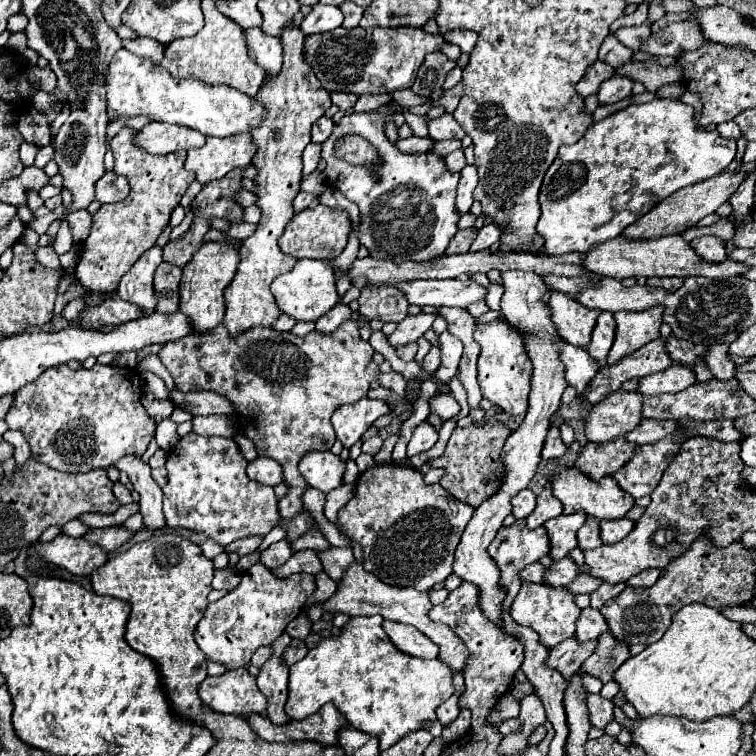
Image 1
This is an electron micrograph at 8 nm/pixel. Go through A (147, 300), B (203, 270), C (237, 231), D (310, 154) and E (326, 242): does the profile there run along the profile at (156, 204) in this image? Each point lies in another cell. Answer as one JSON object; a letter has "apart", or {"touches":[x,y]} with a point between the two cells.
{"A":{"touches":[132,266]},"B":"apart","C":"apart","D":"apart","E":"apart"}

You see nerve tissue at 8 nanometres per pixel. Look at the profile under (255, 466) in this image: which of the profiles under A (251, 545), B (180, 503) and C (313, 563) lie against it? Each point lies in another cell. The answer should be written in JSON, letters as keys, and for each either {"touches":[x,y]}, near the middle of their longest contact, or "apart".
{"A":"apart","B":{"touches":[255,480]},"C":"apart"}

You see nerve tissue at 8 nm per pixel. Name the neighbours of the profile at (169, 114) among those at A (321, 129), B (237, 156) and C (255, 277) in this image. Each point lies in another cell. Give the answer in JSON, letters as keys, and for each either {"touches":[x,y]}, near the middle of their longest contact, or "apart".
{"A":"apart","B":{"touches":[227,136]},"C":{"touches":[262,108]}}

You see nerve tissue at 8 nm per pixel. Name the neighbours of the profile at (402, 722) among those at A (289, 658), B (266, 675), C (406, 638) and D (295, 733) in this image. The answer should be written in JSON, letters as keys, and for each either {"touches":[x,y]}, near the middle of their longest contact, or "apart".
{"A":{"touches":[299,660]},"B":{"touches":[287,695]},"C":{"touches":[400,649]},"D":{"touches":[320,708]}}

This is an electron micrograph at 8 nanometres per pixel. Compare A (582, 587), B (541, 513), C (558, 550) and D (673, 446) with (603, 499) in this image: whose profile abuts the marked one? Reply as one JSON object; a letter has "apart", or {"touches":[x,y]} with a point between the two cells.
{"A":"apart","B":{"touches":[556,497]},"C":{"touches":[575,512]},"D":{"touches":[622,488]}}

